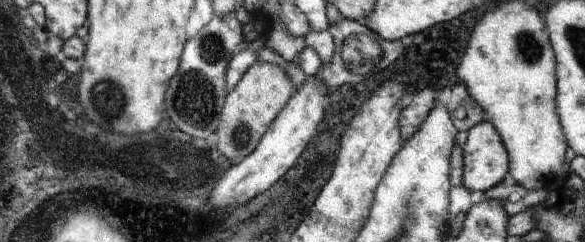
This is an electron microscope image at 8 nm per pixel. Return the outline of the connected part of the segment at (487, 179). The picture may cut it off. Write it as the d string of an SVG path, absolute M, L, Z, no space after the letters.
M485 120L470 128L462 147L463 186L485 192L503 182L509 172L508 152L491 121Z

